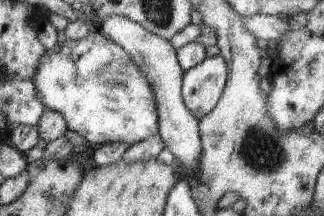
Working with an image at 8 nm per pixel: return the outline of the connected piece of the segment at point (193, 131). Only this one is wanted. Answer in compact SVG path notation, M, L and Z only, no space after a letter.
M109 16L98 21L95 27L110 40L119 44L124 52L132 59L136 68L145 76L153 90L157 110L157 134L163 140L165 147L172 152L175 158L182 162L182 169L193 169L194 176L198 175L202 150L199 133L199 120L184 104L181 88L185 73L177 59L177 50L169 40L148 32L141 24L135 23L126 17Z

